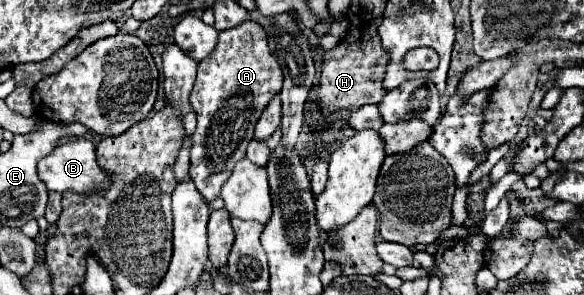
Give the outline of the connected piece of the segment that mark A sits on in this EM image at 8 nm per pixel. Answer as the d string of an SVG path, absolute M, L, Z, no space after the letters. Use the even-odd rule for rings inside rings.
M243 21L233 29L219 31L219 41L207 61L199 63L197 81L191 91L191 107L197 113L197 129L193 133L191 169L199 193L211 203L223 181L245 157L245 149L253 139L253 129L267 103L281 91L283 73L273 57L265 27L257 21Z

